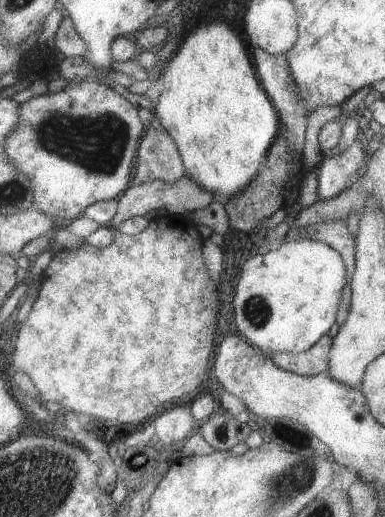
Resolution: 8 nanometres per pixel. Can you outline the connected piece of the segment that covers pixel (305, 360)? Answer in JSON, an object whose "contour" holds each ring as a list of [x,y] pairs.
{"contour":[[[323,336],[311,349],[300,354],[281,352],[271,355],[271,358],[279,367],[287,371],[298,373],[301,376],[315,376],[328,371],[333,343],[334,339]]]}

